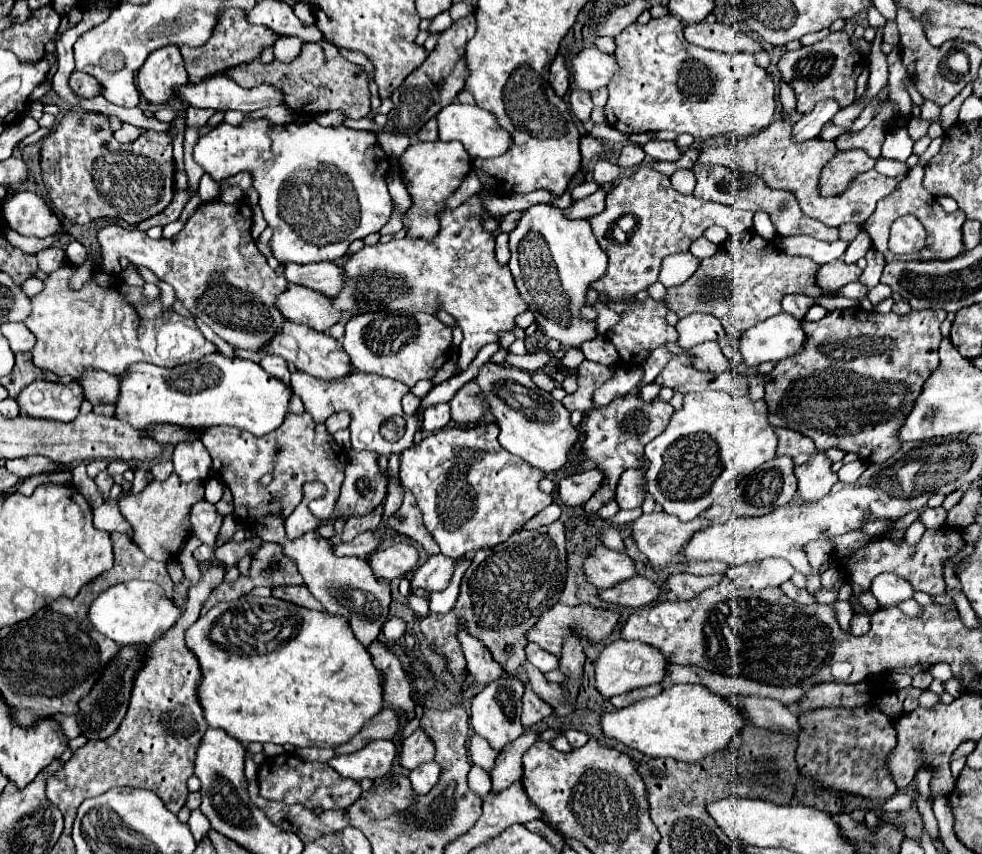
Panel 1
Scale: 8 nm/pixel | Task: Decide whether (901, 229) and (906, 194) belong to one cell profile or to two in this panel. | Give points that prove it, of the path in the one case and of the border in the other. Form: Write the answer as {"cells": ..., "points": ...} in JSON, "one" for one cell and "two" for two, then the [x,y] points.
{"cells":"two","points":[[925,244],[926,231],[924,230],[922,223],[918,219],[915,219],[911,216],[899,217],[892,224],[891,230],[888,233]]}

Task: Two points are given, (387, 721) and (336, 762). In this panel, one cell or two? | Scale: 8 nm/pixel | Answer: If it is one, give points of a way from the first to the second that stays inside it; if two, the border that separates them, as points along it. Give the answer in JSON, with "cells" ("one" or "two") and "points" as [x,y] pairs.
{"cells":"two","points":[[338,755],[353,754],[354,752],[361,750],[364,746],[367,746],[370,742],[379,739],[393,740]]}

